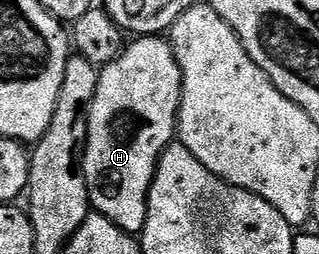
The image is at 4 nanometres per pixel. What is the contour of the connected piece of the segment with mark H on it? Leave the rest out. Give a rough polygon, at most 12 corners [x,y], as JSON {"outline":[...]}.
{"outline":[[164,36],[100,70],[91,209],[139,235],[178,134],[182,72]]}

